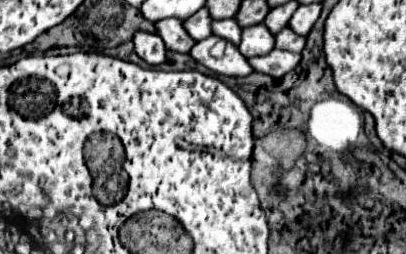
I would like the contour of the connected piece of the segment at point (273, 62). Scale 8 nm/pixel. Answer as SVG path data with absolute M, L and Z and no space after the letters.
M274 48L270 54L250 58L250 64L256 72L262 72L262 74L268 74L274 78L282 78L286 72L294 70L300 64L300 60L302 60L300 54L290 54L288 50Z

